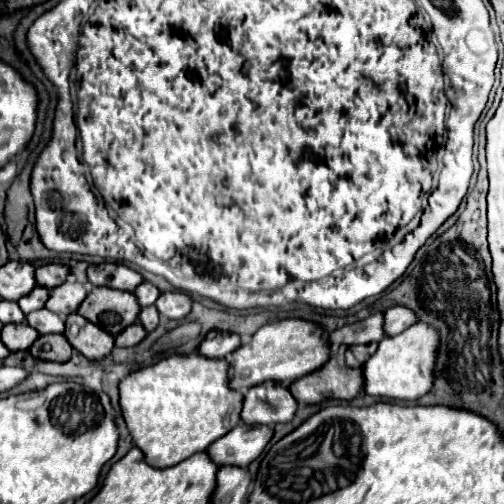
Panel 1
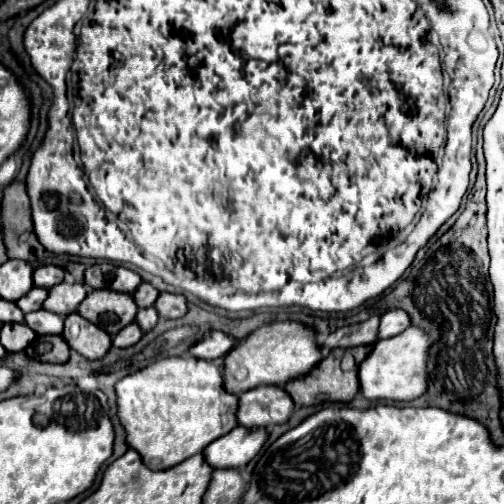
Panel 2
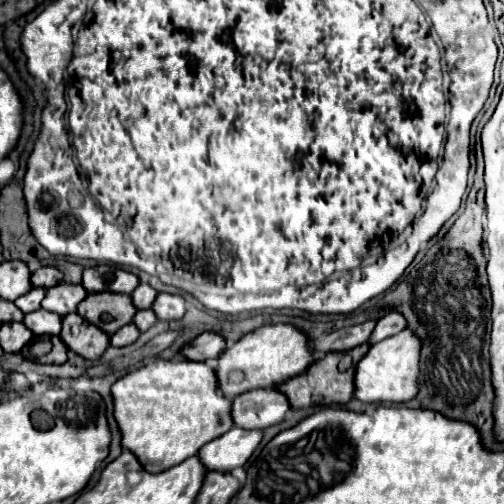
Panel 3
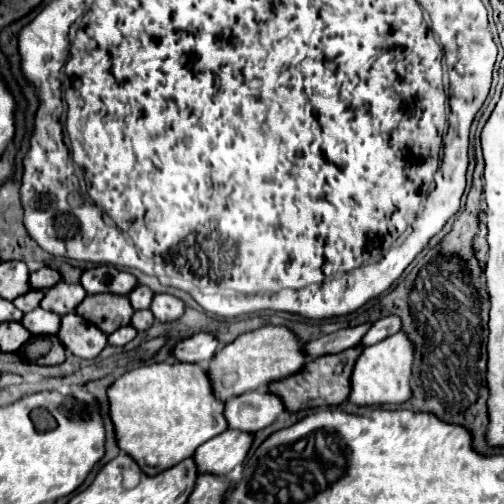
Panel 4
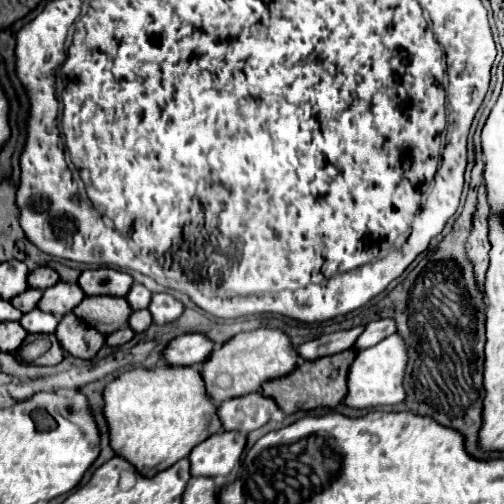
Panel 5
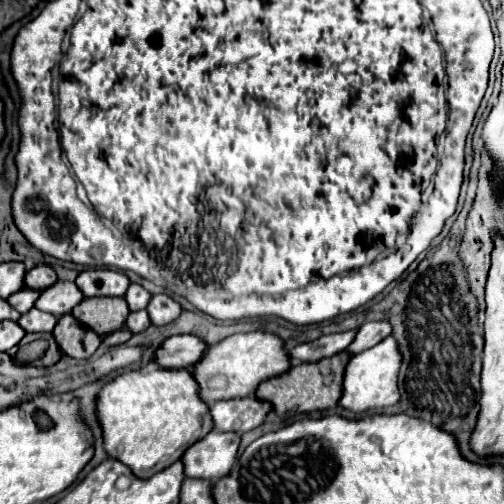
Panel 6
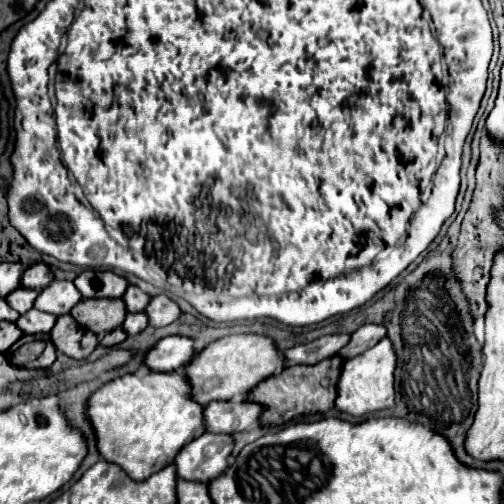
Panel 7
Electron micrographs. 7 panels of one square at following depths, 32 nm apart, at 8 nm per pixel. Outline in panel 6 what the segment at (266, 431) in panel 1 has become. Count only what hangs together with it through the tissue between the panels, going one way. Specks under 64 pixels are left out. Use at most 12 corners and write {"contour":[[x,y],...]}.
{"contour":[[210,432],[184,452],[188,478],[218,480],[236,462],[240,436]]}

